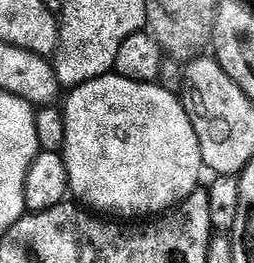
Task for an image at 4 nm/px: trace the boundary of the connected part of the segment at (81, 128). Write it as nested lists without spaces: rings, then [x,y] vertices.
[[[115,73],[104,74],[102,78],[91,80],[82,86],[74,86],[68,91],[69,99],[63,105],[65,120],[65,144],[63,157],[67,164],[67,176],[72,197],[82,207],[96,212],[101,216],[112,216],[117,220],[145,220],[150,216],[161,216],[181,205],[185,199],[192,196],[202,185],[203,163],[199,152],[199,136],[195,136],[195,128],[191,128],[191,120],[185,111],[184,101],[177,98],[169,90],[164,90],[157,82],[136,82],[127,80]]]

